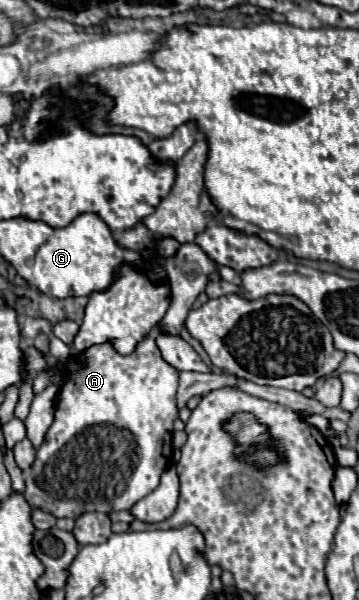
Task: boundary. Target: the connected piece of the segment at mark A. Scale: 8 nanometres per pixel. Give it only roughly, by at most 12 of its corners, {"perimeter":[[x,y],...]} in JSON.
{"perimeter":[[155,336],[63,364],[25,480],[55,518],[129,510],[171,460]]}

